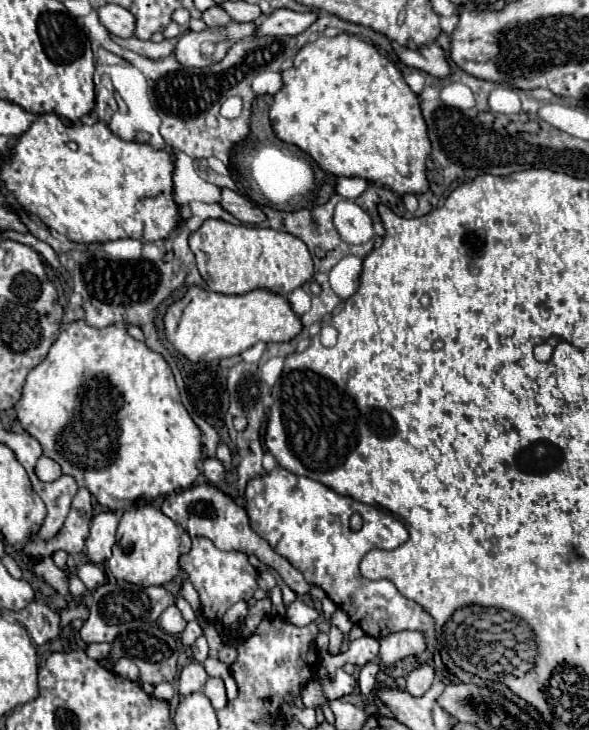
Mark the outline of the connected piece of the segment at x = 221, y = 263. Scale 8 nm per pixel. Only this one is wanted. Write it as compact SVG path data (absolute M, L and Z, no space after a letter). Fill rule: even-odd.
M207 219L195 233L189 235L189 247L197 257L197 269L207 287L217 293L241 295L263 287L279 295L289 295L313 277L313 259L307 245L285 231Z

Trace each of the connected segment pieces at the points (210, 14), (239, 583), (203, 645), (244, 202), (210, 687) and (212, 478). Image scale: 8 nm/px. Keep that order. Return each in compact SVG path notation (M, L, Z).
M215 5L203 13L203 21L207 23L207 27L219 27L219 25L227 25L231 17L219 5Z
M195 537L189 553L179 559L181 569L189 575L189 581L199 593L201 609L207 621L215 623L231 605L237 601L247 601L257 591L257 569L251 567L247 555L241 551L221 551L209 539Z
M205 637L195 639L195 643L193 643L193 657L195 657L199 663L203 663L203 661L207 659L207 653L209 653L207 639L205 639Z
M223 189L221 205L243 223L257 225L257 223L267 221L267 215L255 203L251 203L247 197L243 197L241 193L235 193L231 189Z
M211 677L205 685L205 695L209 697L209 701L213 703L213 707L219 711L227 705L227 695L225 695L225 685L223 685L223 679L217 679L217 677Z
M217 457L203 459L203 473L211 485L219 485L225 479L225 465Z

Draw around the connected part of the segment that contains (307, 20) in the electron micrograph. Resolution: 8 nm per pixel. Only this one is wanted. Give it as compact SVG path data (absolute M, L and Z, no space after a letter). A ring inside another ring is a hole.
M277 9L271 15L267 15L261 23L257 23L253 37L267 37L267 35L295 37L303 33L309 25L313 25L315 19L317 19L315 13L297 13L291 9Z

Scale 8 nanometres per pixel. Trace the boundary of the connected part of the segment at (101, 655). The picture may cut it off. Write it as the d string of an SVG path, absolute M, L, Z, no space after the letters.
M93 643L87 647L87 655L91 659L102 660L106 658L112 649L112 645L110 643Z

